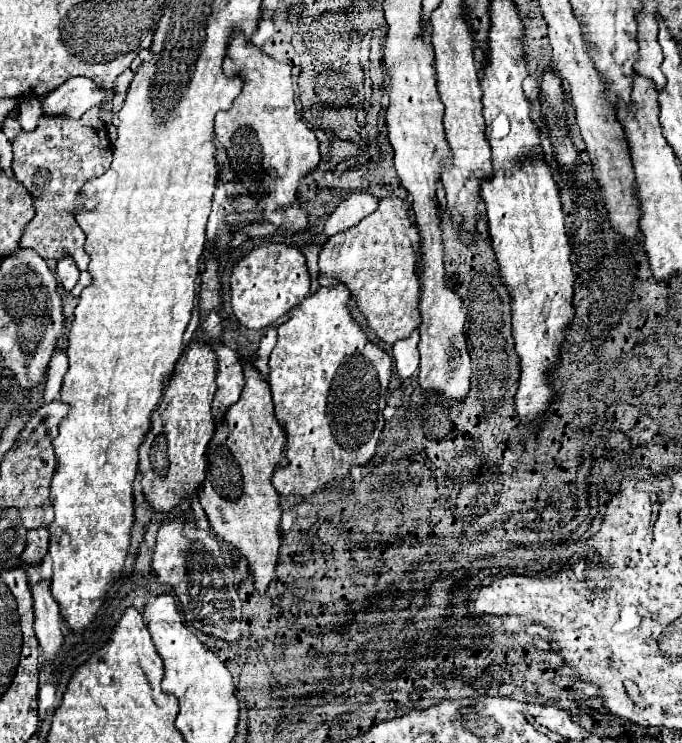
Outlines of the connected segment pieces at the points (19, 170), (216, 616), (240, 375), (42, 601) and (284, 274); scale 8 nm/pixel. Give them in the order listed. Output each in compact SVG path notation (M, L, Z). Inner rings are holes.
M99 109L87 111L81 119L43 115L35 131L21 131L11 145L15 177L23 181L27 191L39 201L39 205L35 205L35 217L27 223L19 247L35 249L43 259L55 261L69 255L81 271L87 269L91 259L83 249L83 231L75 223L73 207L81 187L91 177L103 175L111 165L111 141L105 123L99 119Z
M183 519L167 521L157 533L153 569L159 583L173 589L183 607L185 621L195 629L229 645L241 639L241 625L237 625L241 621L241 599L237 587L243 579L241 573L235 573L231 555L221 553L221 541L213 531L199 531L195 523Z
M209 341L209 345L217 355L217 374L215 377L217 391L213 397L213 419L221 423L227 409L235 401L239 401L239 395L241 395L241 389L245 383L243 365L241 365L237 351L229 349L221 341Z
M39 583L33 587L33 609L35 609L35 635L41 645L41 655L45 661L55 663L59 649L63 645L63 633L59 629L59 605L55 603L49 583Z
M287 241L259 243L253 251L241 257L231 273L231 309L239 323L247 329L263 329L275 319L285 315L297 303L301 303L311 287L311 275L305 265L303 253Z

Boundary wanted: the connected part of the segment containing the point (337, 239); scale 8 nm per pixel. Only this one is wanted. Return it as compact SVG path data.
M385 197L379 201L379 209L375 213L367 215L357 225L329 237L319 253L319 285L333 287L337 283L343 283L351 291L357 309L369 321L369 329L375 331L377 339L385 341L387 345L393 345L399 339L407 339L419 327L421 321L417 309L419 279L415 275L415 251L407 235L409 227L411 227L409 205L399 197Z

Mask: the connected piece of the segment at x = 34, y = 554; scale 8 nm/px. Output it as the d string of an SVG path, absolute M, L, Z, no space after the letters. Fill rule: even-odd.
M33 529L27 531L27 547L23 551L21 561L27 565L41 565L43 557L47 555L49 531L47 529Z

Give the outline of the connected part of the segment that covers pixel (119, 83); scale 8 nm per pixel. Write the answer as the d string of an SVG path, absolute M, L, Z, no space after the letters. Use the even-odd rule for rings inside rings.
M137 56L132 61L131 65L129 65L129 67L127 67L127 69L125 69L117 79L115 79L115 83L113 83L113 91L115 91L117 95L123 95L123 93L127 91L127 87L129 87L129 83L131 83L135 71L139 69L139 65L141 65L141 58Z

